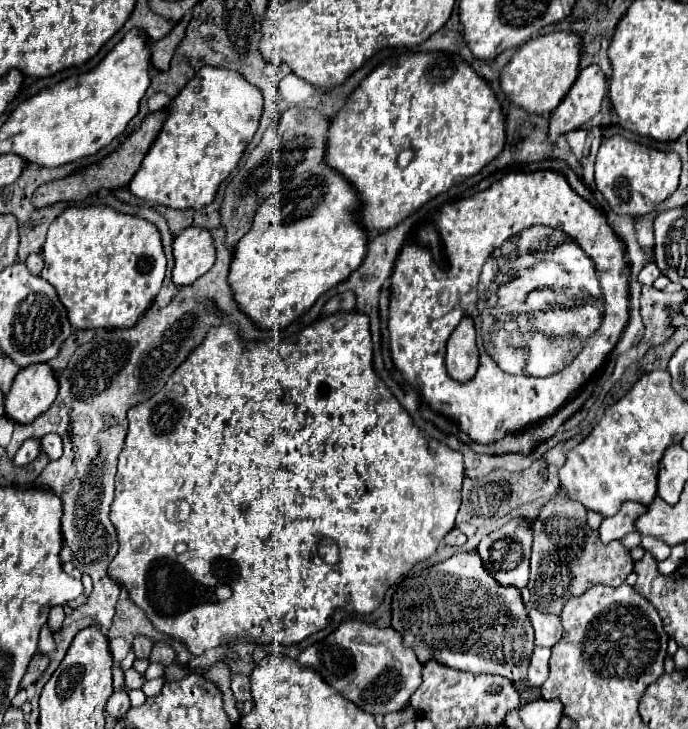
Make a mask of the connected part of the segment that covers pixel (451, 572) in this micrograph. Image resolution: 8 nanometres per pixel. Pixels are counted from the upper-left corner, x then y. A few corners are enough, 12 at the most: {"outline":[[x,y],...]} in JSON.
{"outline":[[476,552],[404,578],[392,628],[420,662],[526,680],[520,590]]}

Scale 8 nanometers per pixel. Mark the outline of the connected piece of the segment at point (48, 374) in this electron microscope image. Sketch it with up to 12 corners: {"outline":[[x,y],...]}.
{"outline":[[48,364],[22,368],[6,416],[32,424],[58,394]]}

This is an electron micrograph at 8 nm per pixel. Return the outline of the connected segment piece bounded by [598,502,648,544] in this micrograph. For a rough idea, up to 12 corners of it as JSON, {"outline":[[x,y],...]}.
{"outline":[[624,502],[616,516],[598,528],[604,544],[636,530],[636,518],[648,506]]}

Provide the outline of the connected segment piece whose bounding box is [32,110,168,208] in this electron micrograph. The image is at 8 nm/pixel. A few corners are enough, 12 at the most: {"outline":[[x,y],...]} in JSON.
{"outline":[[166,110],[148,114],[116,152],[40,186],[36,208],[126,188]]}

